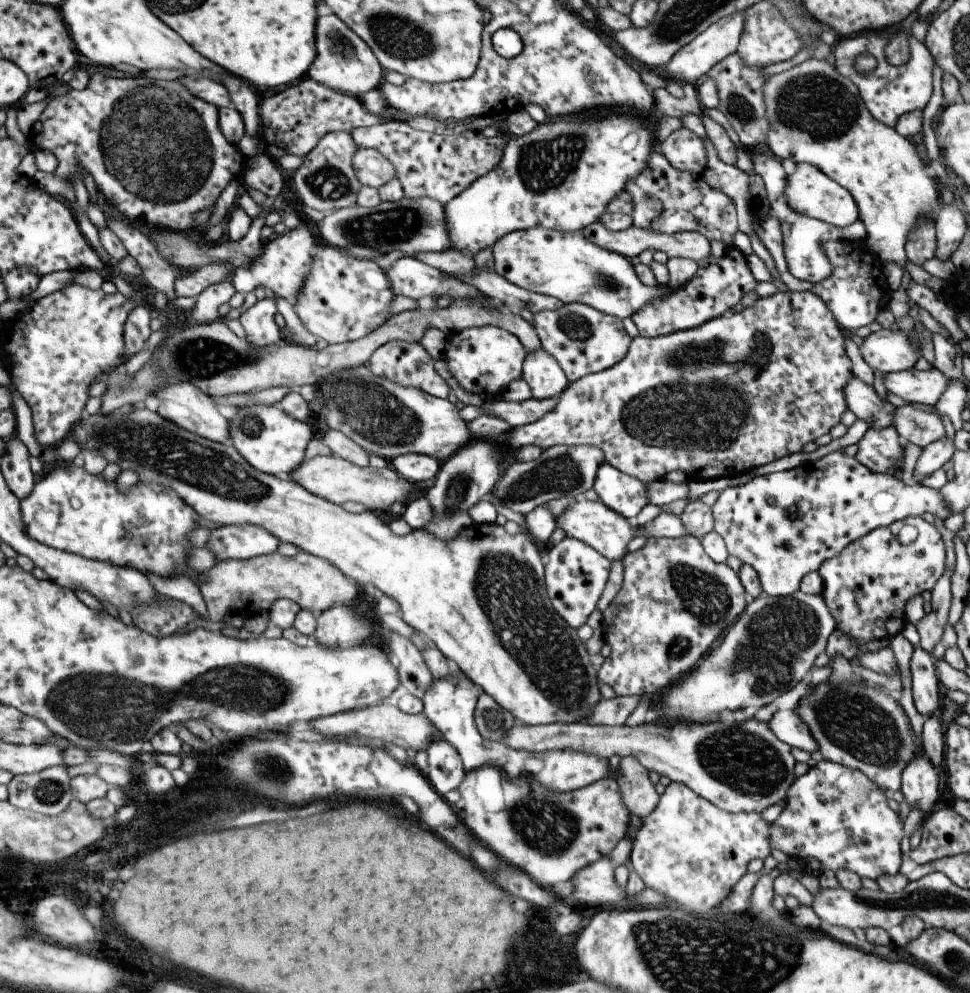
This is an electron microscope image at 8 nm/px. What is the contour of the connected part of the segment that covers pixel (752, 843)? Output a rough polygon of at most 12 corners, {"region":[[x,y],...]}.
{"region":[[670,782],[632,838],[646,887],[702,917],[771,855],[761,813]]}

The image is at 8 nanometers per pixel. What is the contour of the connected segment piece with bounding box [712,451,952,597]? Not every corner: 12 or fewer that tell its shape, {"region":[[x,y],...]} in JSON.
{"region":[[842,451],[728,487],[712,512],[763,592],[878,527],[952,514]]}

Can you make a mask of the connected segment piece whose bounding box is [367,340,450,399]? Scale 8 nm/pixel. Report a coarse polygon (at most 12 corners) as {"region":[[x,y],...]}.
{"region":[[394,340],[368,359],[370,372],[447,399],[450,386],[420,343]]}

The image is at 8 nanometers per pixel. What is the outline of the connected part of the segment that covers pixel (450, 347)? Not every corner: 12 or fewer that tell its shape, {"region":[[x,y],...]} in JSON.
{"region":[[498,326],[448,336],[442,359],[484,401],[522,379],[527,350]]}

